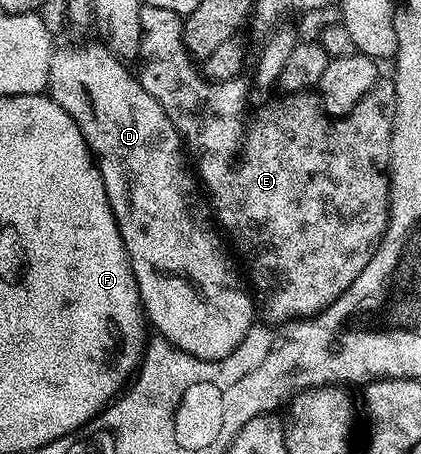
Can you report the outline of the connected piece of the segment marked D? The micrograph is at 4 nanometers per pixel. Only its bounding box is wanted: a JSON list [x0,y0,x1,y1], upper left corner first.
[49,46,255,360]

